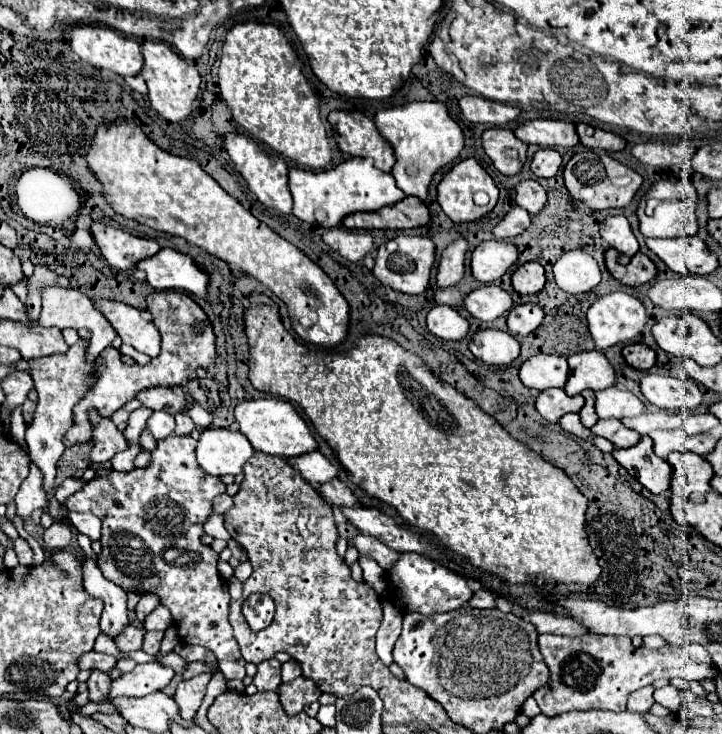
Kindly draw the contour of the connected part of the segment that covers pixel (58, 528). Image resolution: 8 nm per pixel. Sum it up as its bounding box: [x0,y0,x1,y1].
[43,523,73,549]

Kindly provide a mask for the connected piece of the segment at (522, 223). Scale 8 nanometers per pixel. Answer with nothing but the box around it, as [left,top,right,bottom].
[493,207,531,239]

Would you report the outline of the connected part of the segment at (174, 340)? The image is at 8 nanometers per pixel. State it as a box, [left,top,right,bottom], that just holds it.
[63,291,217,447]

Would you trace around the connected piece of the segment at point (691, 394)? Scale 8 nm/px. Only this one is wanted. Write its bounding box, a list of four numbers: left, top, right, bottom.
[641,375,701,411]

